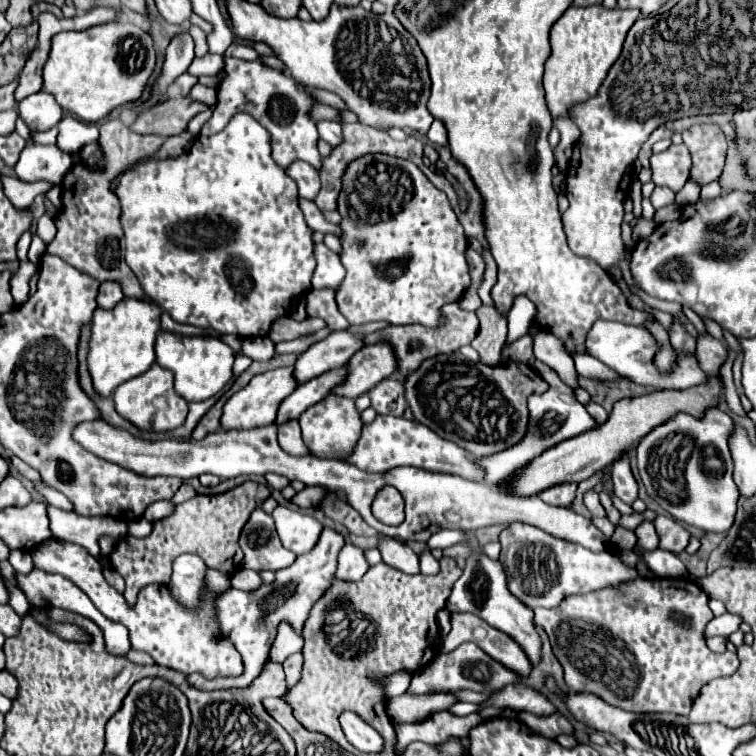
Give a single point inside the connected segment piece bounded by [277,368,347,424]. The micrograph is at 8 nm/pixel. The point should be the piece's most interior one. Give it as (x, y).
(314, 391)

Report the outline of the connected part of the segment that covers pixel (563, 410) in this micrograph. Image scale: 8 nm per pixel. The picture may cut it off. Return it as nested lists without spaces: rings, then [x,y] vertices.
[[[537,360],[533,364],[533,368],[549,382],[549,390],[543,394],[533,394],[529,396],[529,412],[531,412],[531,420],[529,420],[529,430],[527,436],[513,448],[503,450],[499,454],[481,458],[479,464],[487,470],[485,474],[485,482],[489,482],[495,488],[503,488],[503,480],[507,480],[507,476],[515,470],[525,466],[527,462],[531,462],[535,456],[539,456],[543,450],[555,446],[557,442],[563,442],[571,436],[579,436],[579,432],[589,432],[591,428],[597,428],[599,424],[589,416],[587,408],[575,398],[575,392],[561,382],[561,378],[557,374],[553,374],[553,370],[549,370],[549,366],[541,360]]]

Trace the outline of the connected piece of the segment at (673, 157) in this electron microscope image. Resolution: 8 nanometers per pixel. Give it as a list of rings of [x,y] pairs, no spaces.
[[[671,144],[665,152],[652,154],[650,166],[652,181],[656,186],[667,186],[673,192],[679,192],[689,180],[691,156],[685,144]]]

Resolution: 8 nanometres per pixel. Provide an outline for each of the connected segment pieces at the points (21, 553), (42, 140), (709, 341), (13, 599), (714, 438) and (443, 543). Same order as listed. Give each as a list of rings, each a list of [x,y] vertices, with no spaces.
[[[12,549],[8,558],[17,572],[29,572],[33,568],[33,560],[28,551]]]
[[[58,127],[45,132],[31,132],[31,138],[35,144],[55,144],[58,135]]]
[[[699,336],[697,338],[697,352],[695,352],[699,366],[709,378],[719,378],[719,370],[727,358],[727,346],[713,336]]]
[[[13,588],[13,590],[9,592],[9,606],[11,606],[19,616],[23,616],[23,614],[29,610],[27,598],[25,598],[25,594],[23,594],[19,588]]]
[[[711,408],[703,420],[679,412],[679,416],[653,428],[643,436],[643,442],[637,444],[635,454],[641,482],[645,484],[647,494],[675,520],[705,532],[727,532],[731,528],[739,498],[727,444],[731,428],[735,428],[733,418],[719,408]]]
[[[439,530],[439,532],[435,532],[435,536],[431,536],[429,538],[429,542],[427,542],[427,546],[429,548],[447,548],[447,546],[453,546],[453,544],[457,544],[457,542],[463,542],[465,538],[463,538],[463,532],[461,530]]]

